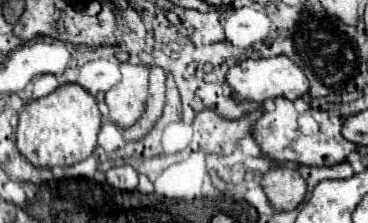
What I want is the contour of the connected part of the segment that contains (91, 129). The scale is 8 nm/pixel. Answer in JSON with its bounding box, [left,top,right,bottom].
[17,83,101,167]

